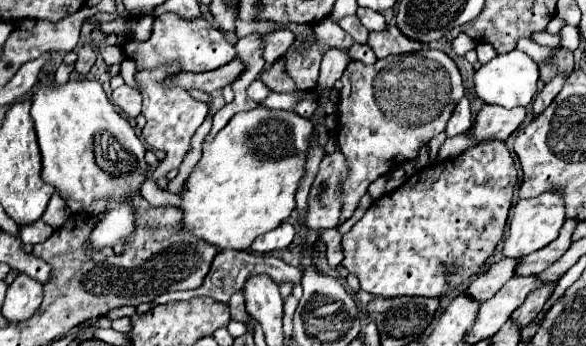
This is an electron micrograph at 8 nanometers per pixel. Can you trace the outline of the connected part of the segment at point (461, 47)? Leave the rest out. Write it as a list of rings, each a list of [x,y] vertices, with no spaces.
[[[459,34],[459,36],[451,42],[451,48],[453,48],[453,52],[455,52],[455,54],[465,56],[469,50],[473,50],[473,48],[475,48],[475,42],[473,42],[467,34]]]

